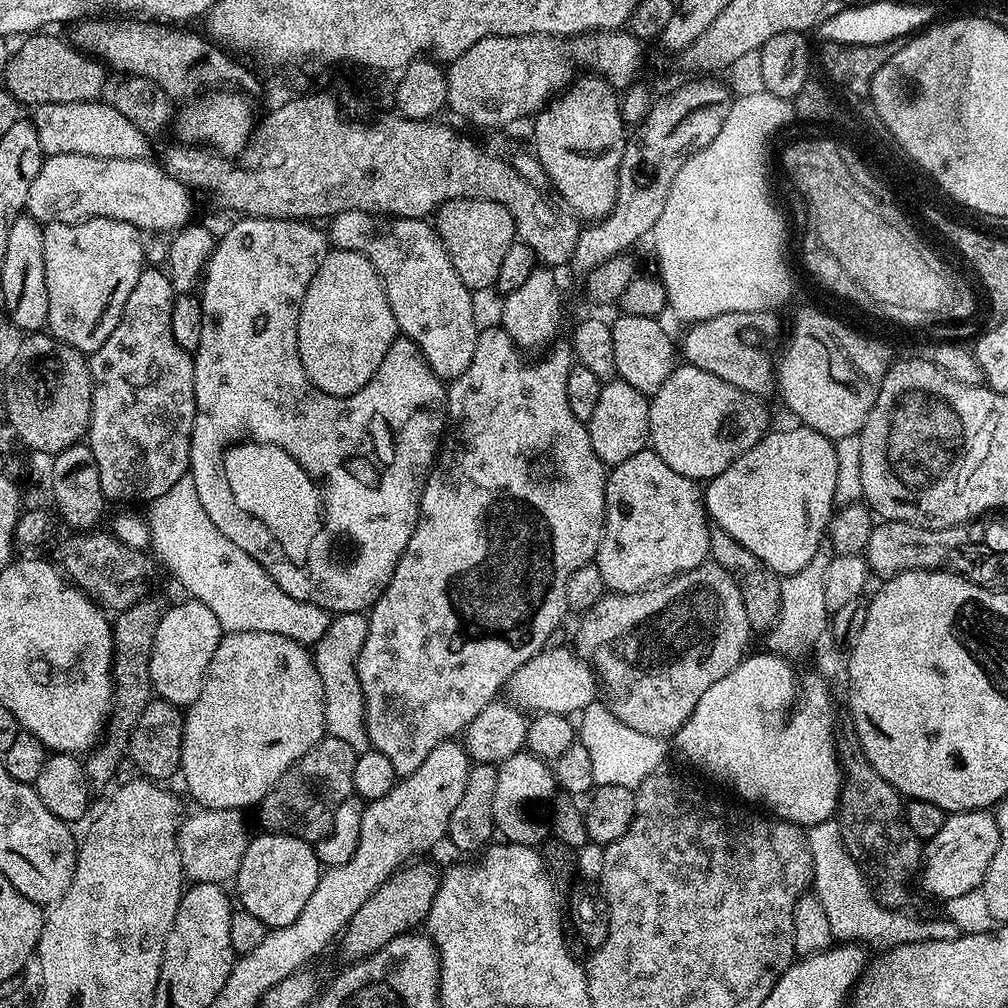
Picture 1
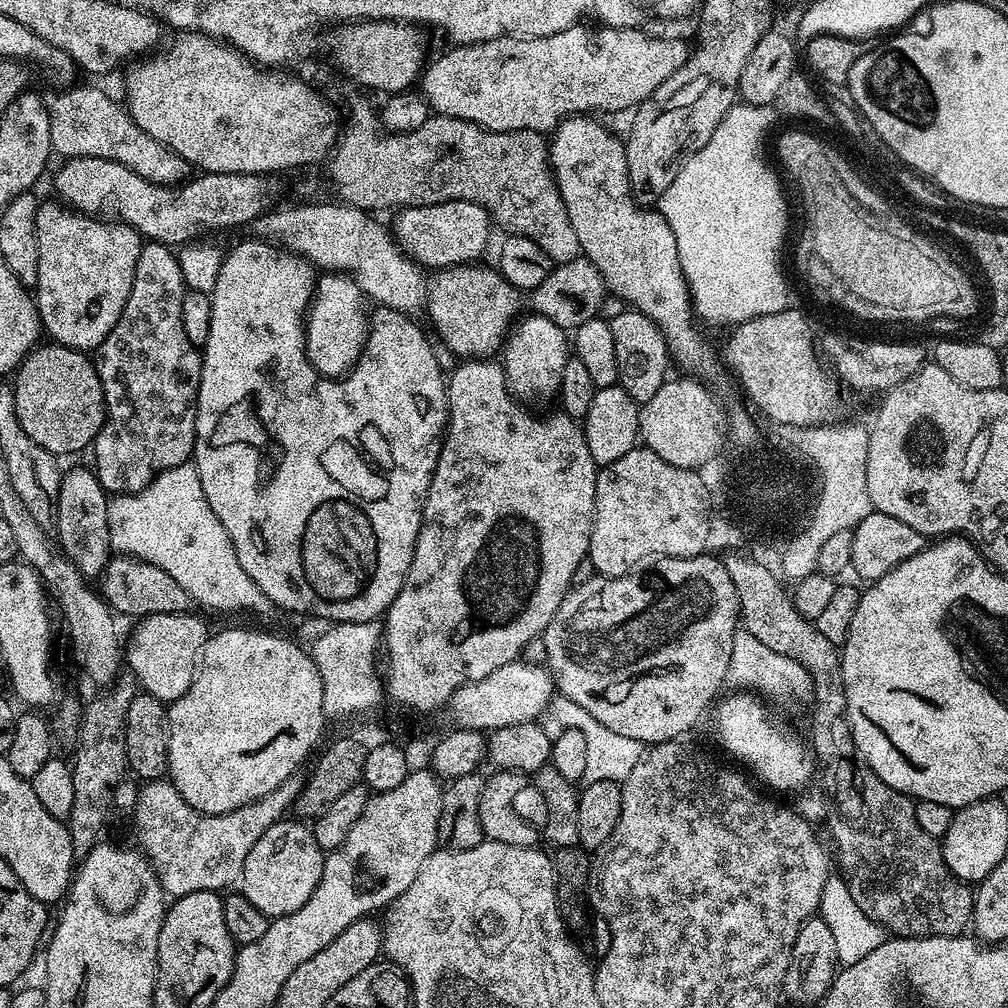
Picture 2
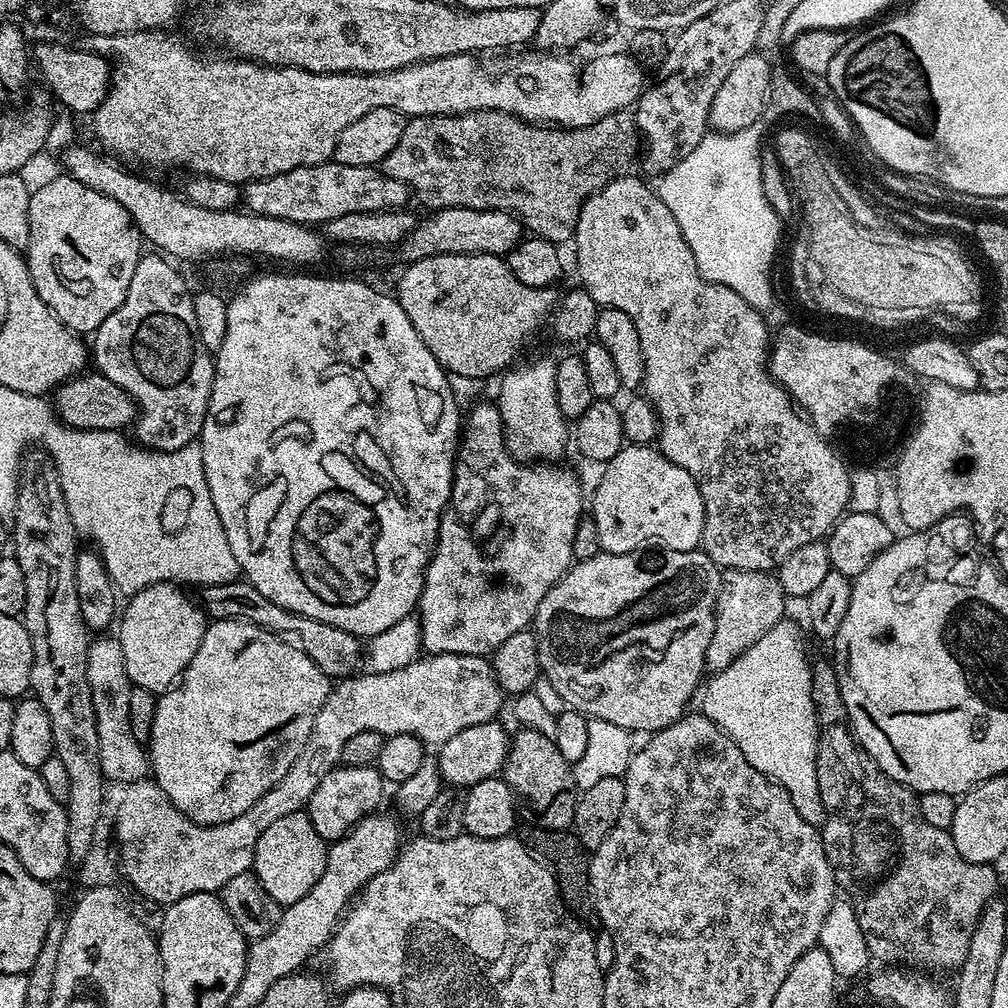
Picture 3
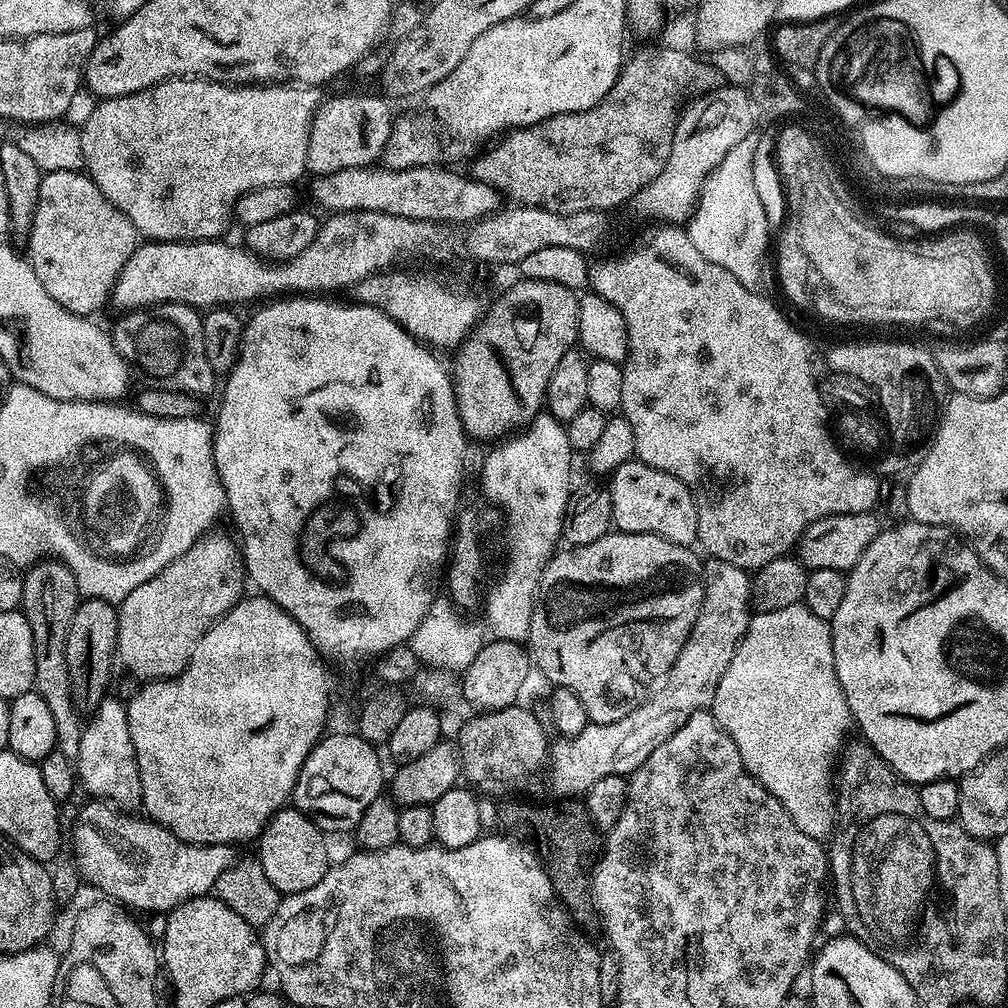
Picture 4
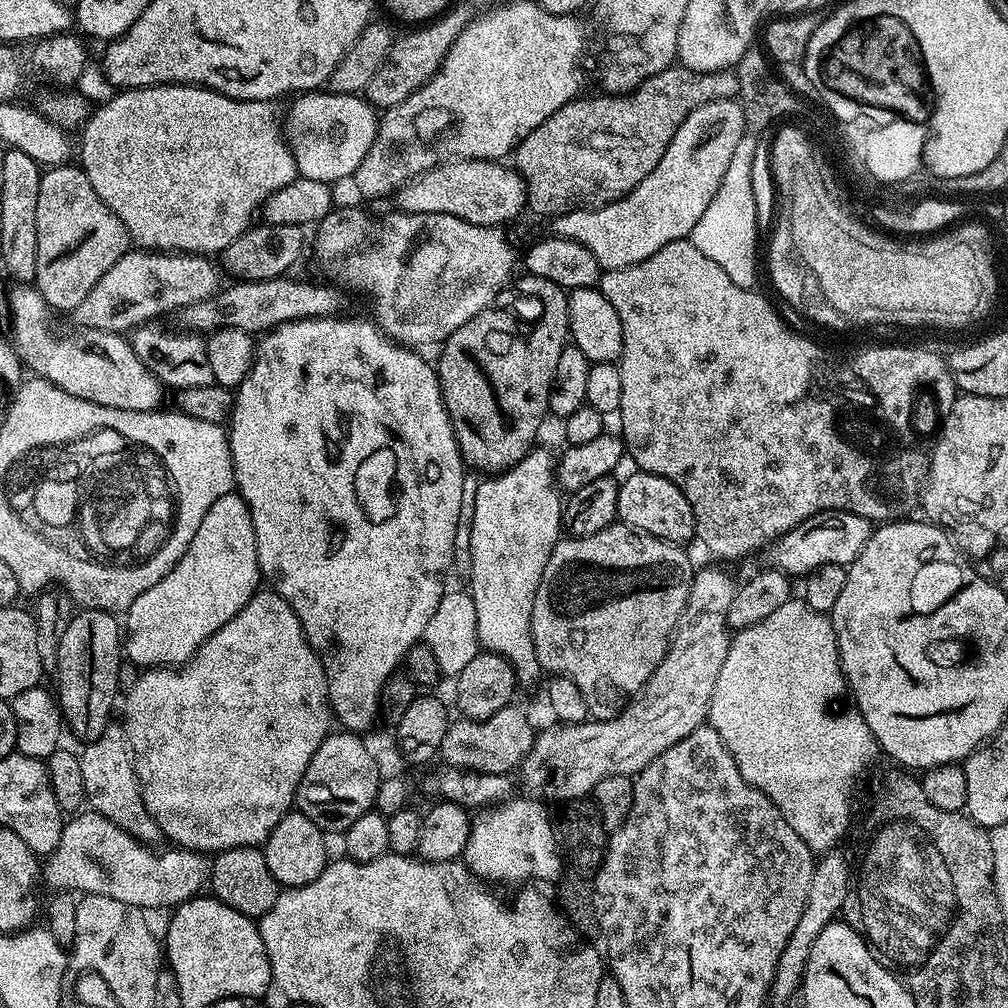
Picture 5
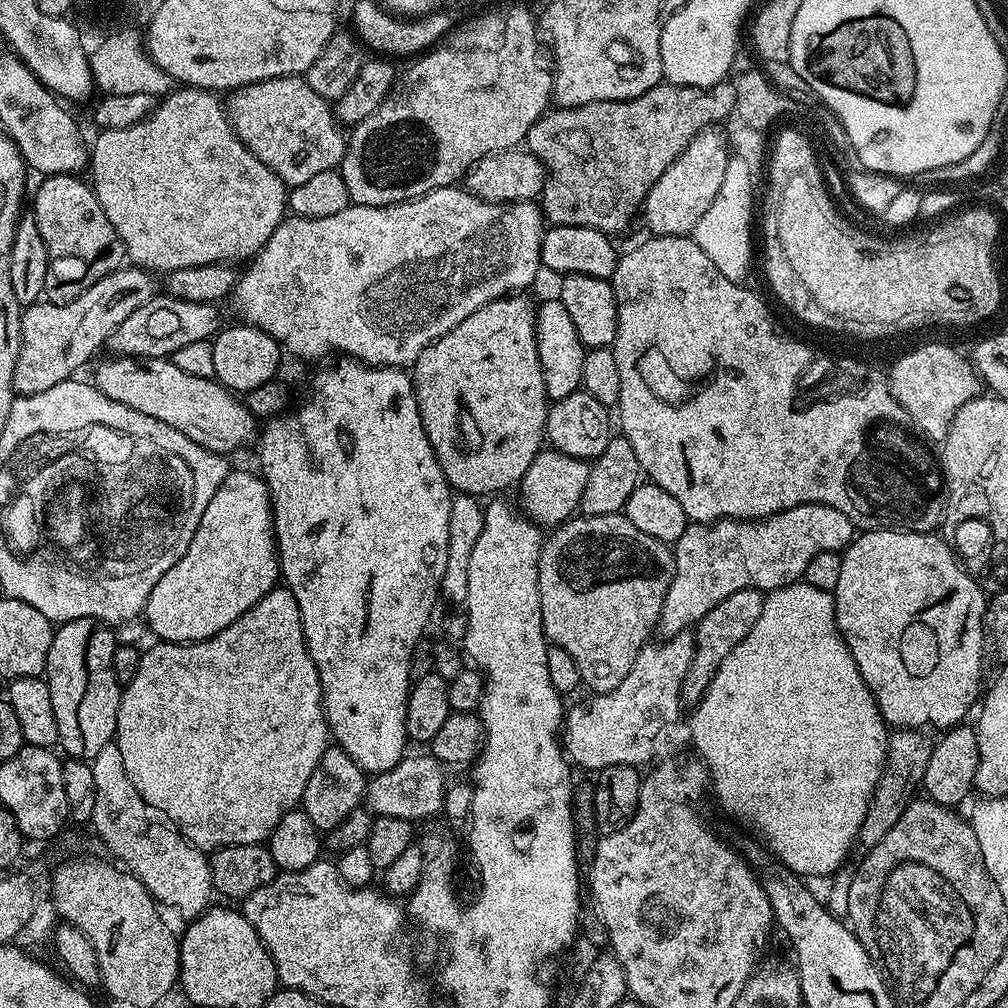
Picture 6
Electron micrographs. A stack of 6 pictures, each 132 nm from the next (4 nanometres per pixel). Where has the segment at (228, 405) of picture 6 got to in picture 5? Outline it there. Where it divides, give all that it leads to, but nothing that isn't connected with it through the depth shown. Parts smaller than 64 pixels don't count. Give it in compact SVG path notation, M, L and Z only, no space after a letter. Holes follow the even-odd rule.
M24 286L20 290L12 296L10 339L21 365L32 371L29 373L48 380L66 394L74 394L98 406L135 412L154 412L161 407L165 385L140 361L135 347L127 344L123 335L88 330L80 334L84 336L54 340L48 336L50 309L44 299L31 287Z

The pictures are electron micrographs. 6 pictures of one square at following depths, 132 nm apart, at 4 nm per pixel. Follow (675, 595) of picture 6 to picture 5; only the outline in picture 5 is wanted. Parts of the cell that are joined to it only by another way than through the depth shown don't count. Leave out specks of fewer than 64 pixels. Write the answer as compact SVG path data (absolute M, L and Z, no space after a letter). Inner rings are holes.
M830 510L819 512L810 518L806 518L798 526L781 536L778 541L780 547L780 564L789 577L803 578L818 566L827 564L852 564L858 554L862 554L862 546L870 542L874 531L873 521L862 518L853 512L846 510Z

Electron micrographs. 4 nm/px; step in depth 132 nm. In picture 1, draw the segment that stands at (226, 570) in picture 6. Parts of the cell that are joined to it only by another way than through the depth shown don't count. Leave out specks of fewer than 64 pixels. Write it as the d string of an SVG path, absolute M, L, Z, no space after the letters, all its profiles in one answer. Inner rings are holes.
M184 598L181 604L163 609L158 630L154 634L154 646L150 654L150 678L155 695L177 706L193 704L204 685L210 658L218 650L222 629L214 610L200 600Z

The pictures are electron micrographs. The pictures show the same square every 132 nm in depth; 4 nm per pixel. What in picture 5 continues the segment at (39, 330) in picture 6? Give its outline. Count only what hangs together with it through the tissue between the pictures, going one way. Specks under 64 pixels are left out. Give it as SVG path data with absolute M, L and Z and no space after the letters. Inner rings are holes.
M129 250L124 253L102 278L82 298L74 310L74 317L81 329L97 332L127 333L127 328L144 324L163 312L175 308L187 310L200 300L208 299L221 287L221 273L204 254L165 254L151 250ZM136 251L136 252L135 252ZM220 275L220 276L219 276Z

